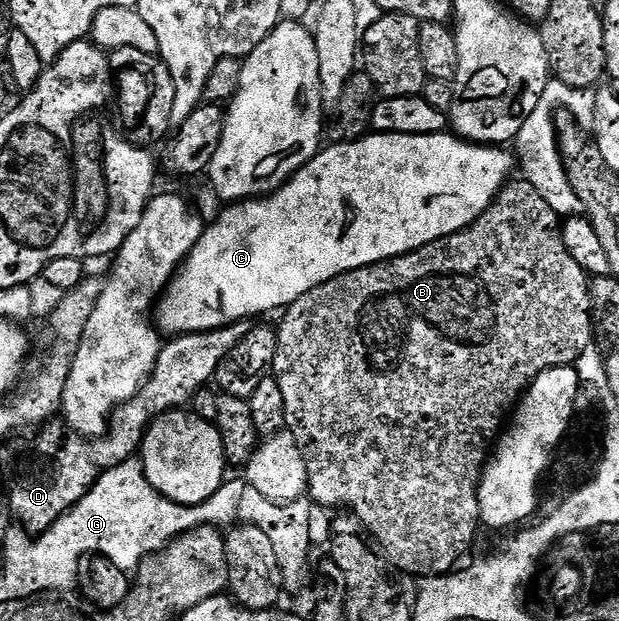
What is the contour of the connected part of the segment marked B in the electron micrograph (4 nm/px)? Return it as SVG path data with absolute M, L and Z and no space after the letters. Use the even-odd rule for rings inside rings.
M514 178L491 202L486 213L469 228L403 256L340 274L308 290L308 294L296 298L296 302L289 304L281 313L282 325L276 328L278 353L272 372L280 392L284 394L286 428L296 438L304 454L309 499L326 508L345 510L360 518L363 526L378 539L387 556L409 576L429 578L449 573L458 564L457 560L469 550L474 535L480 529L478 483L482 480L492 445L499 439L512 409L539 374L549 368L573 365L592 342L593 336L590 335L596 332L596 328L592 323L590 280L576 258L568 254L562 225L559 215L544 202L538 190L526 179Z

